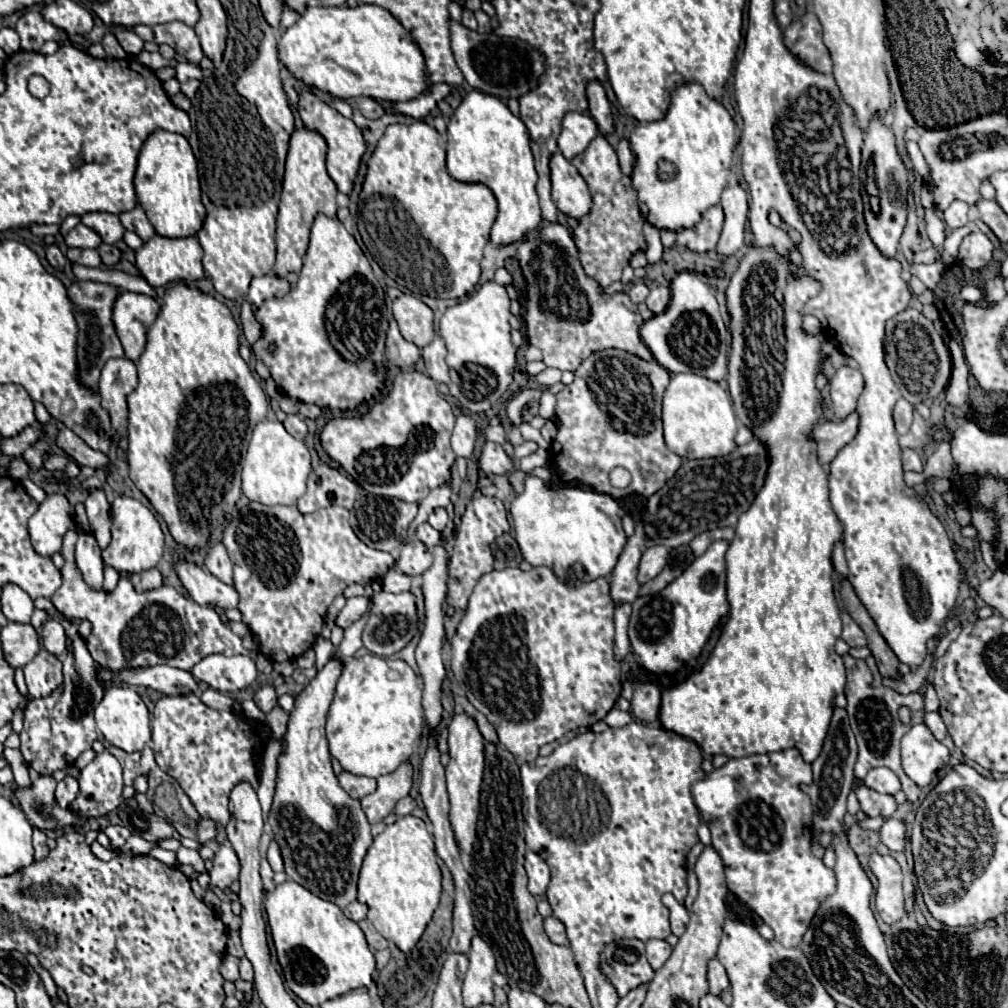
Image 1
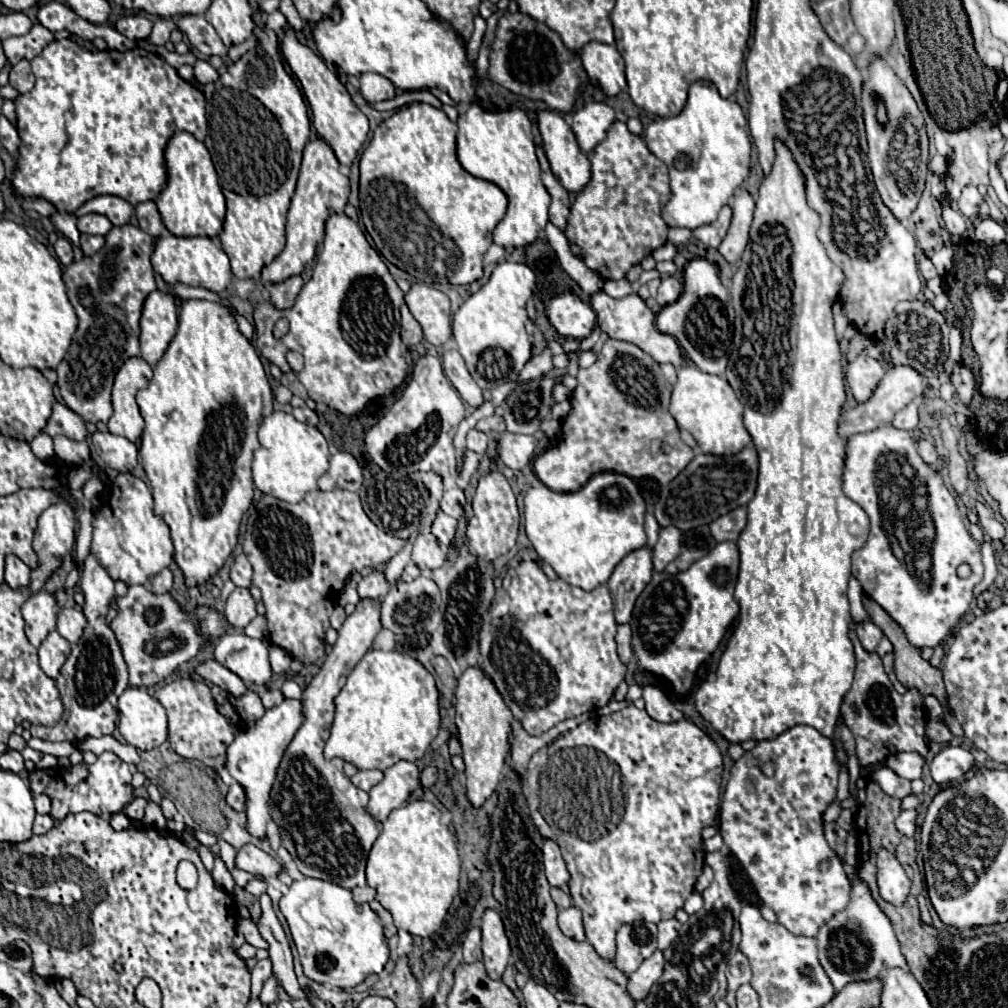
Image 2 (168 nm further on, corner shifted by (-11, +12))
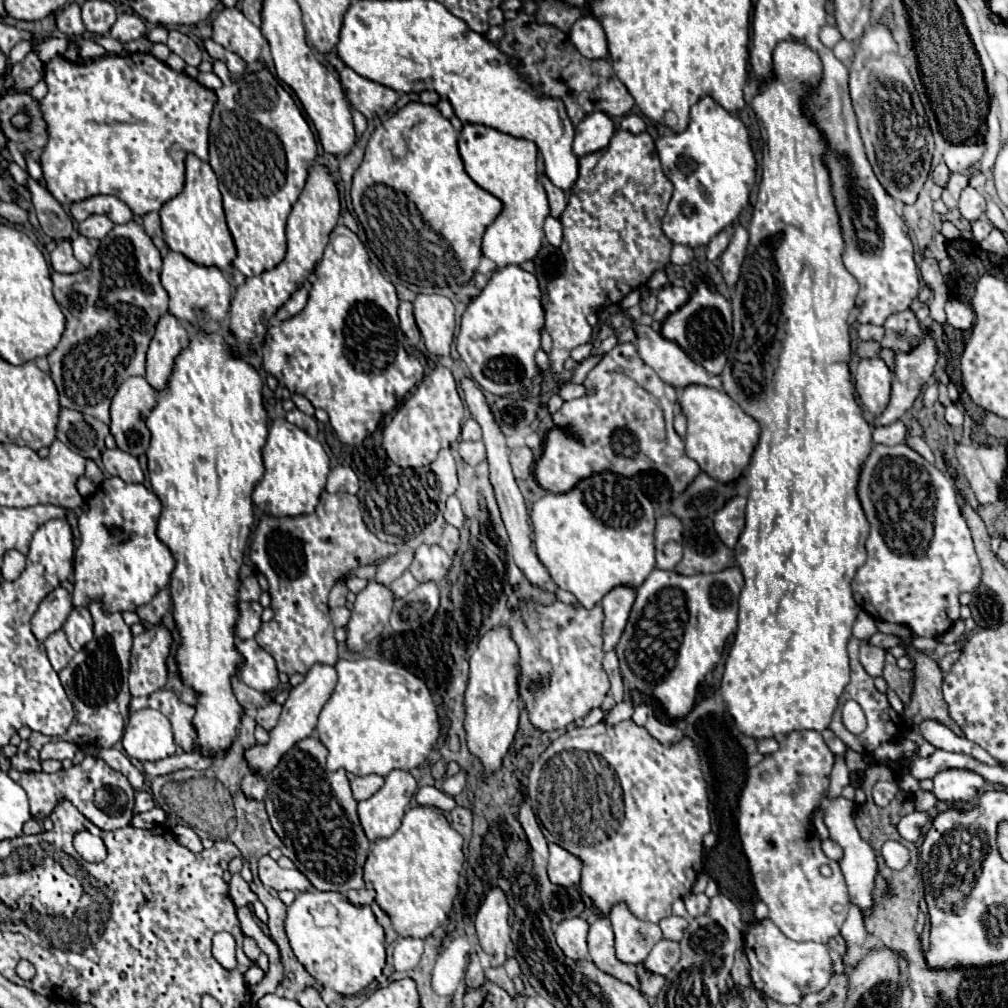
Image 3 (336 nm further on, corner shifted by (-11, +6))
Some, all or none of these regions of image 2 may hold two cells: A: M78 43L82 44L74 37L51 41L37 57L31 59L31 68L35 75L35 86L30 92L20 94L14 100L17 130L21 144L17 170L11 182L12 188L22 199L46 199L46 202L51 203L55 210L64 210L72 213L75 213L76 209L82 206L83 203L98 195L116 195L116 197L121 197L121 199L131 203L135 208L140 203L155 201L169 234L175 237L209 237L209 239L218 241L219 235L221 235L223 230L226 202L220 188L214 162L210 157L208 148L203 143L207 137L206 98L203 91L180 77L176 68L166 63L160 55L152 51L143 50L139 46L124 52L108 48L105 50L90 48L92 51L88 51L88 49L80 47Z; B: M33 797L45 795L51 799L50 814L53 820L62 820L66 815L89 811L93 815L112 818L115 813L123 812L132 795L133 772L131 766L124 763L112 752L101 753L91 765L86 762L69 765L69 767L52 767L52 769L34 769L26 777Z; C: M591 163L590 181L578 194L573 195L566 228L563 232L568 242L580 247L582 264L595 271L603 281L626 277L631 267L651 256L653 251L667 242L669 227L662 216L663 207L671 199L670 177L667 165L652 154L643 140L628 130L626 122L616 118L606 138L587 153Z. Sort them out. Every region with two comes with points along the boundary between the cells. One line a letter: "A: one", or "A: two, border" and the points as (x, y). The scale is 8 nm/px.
A: two, border (202, 142), (184, 130), (177, 132), (168, 141), (164, 150), (167, 180), (155, 200)
B: one
C: one

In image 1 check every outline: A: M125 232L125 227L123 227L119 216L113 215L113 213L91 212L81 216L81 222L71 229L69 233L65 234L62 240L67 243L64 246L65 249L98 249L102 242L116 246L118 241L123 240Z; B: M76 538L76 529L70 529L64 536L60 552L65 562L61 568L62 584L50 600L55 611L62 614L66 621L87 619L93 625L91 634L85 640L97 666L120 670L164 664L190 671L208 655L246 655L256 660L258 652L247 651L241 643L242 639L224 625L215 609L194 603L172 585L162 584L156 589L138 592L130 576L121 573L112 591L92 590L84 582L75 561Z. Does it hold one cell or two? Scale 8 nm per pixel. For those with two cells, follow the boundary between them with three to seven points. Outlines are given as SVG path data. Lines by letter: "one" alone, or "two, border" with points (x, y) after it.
A: two, border (80, 223), (83, 222), (92, 228), (102, 241)
B: one

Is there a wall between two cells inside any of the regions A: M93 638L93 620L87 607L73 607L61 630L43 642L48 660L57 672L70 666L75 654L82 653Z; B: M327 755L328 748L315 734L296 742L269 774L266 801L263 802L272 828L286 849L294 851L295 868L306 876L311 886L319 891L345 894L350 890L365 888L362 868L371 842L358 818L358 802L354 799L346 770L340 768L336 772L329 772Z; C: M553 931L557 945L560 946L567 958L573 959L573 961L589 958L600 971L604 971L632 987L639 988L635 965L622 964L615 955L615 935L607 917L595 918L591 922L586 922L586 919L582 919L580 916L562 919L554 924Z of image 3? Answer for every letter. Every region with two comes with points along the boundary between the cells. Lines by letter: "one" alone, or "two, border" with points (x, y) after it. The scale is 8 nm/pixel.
A: two, border (61, 629), (69, 645), (77, 652)
B: one
C: two, border (590, 922), (586, 936), (589, 957)

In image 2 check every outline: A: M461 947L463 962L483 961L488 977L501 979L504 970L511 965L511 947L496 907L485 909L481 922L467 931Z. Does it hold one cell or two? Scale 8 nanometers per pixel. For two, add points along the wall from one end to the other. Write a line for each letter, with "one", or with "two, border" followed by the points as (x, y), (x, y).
A: two, border (478, 925), (480, 950), (483, 960)

